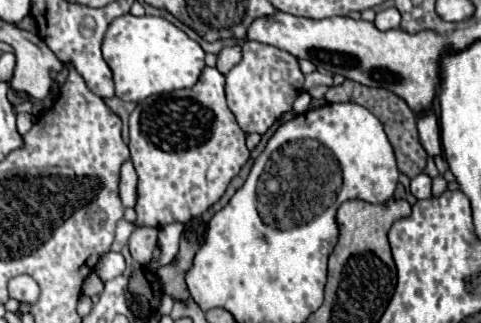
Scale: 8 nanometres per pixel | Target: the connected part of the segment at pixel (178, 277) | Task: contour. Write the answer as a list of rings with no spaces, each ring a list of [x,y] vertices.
[[[183,238],[179,254],[173,258],[173,262],[157,270],[157,276],[161,278],[163,284],[163,292],[171,296],[175,302],[187,302],[191,298],[185,286],[185,272],[189,270],[189,266],[193,266],[193,256],[197,254],[197,250],[199,244],[191,244],[187,238]]]

